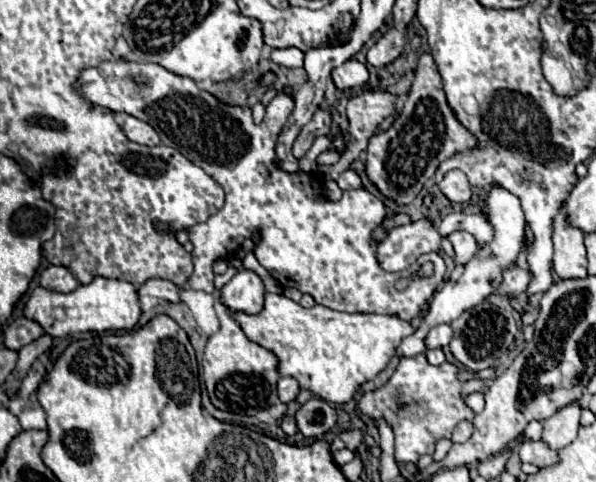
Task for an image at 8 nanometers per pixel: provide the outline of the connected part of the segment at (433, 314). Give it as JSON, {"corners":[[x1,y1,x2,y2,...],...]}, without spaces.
{"corners":[[492,187,490,193,488,193,488,199,486,199,486,207,484,207,492,227,494,227,494,241,490,245,486,245,484,249,478,249,474,259,470,259,466,263,466,269,462,273,462,277,458,281,448,281,440,291,434,293,430,305,428,305,428,313,426,317,422,319,420,327,416,329,414,335,406,337,398,349,396,349,396,355,398,357,416,357,418,353,426,353,426,333,430,333,430,329,434,325,440,325,440,323,452,323,454,319,458,319,466,309,472,309,474,305,482,303,488,295,494,293,496,285,500,283,502,279,502,271,508,269,520,249,522,249,522,241,524,241,524,213,522,213,522,207,520,207,520,201,518,197,514,197,510,191,506,191,504,187]]}

